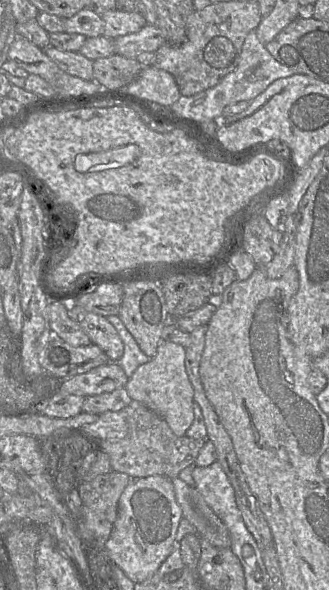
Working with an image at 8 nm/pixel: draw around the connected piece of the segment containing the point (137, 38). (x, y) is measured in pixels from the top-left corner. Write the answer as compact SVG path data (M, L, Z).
M148 24L136 33L117 37L113 41L115 54L131 59L136 59L142 52L156 52L166 43L162 32Z

